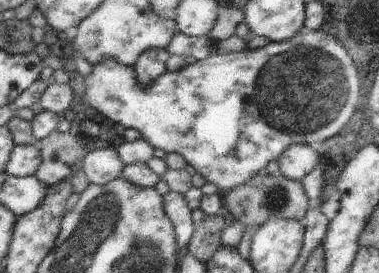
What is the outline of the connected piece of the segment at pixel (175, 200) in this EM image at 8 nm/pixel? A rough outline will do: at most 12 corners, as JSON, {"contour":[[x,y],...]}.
{"contour":[[170,191],[163,198],[173,224],[177,252],[193,237],[192,211],[184,195]]}

